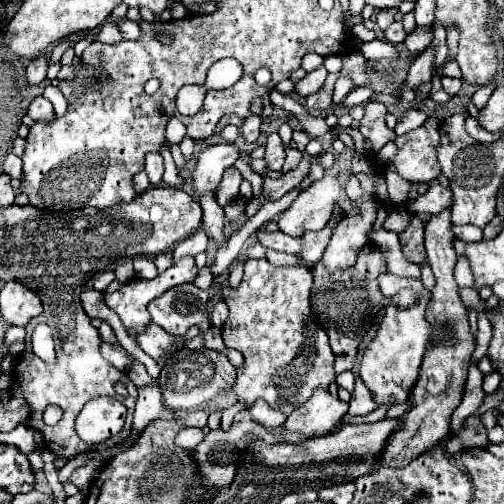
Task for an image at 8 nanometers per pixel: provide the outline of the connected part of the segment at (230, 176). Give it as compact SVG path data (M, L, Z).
M233 166L226 169L224 172L224 178L222 178L222 184L218 188L218 202L220 206L224 208L226 204L238 200L240 196L240 184L243 177Z

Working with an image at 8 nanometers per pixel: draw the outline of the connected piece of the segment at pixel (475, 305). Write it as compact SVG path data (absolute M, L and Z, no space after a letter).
M460 288L460 298L464 305L470 310L477 310L478 312L484 311L484 306L480 301L480 296L476 290L470 290L470 288Z

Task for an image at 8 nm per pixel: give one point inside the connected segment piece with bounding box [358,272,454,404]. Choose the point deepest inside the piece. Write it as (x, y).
(389, 366)

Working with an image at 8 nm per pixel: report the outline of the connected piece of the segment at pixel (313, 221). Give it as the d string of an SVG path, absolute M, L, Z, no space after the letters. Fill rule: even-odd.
M326 174L322 180L302 190L292 202L292 208L280 214L278 228L288 236L302 236L308 230L324 228L342 194L342 176Z

